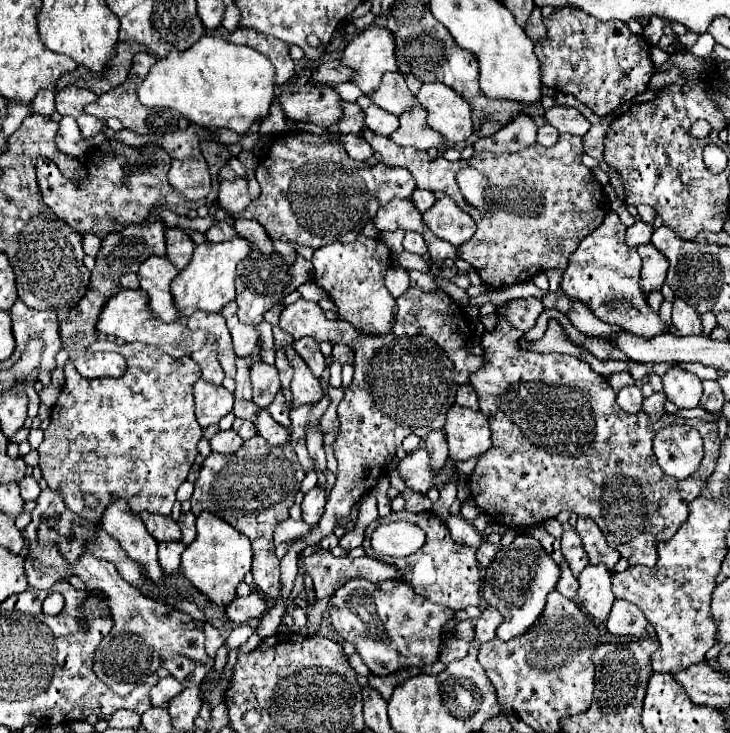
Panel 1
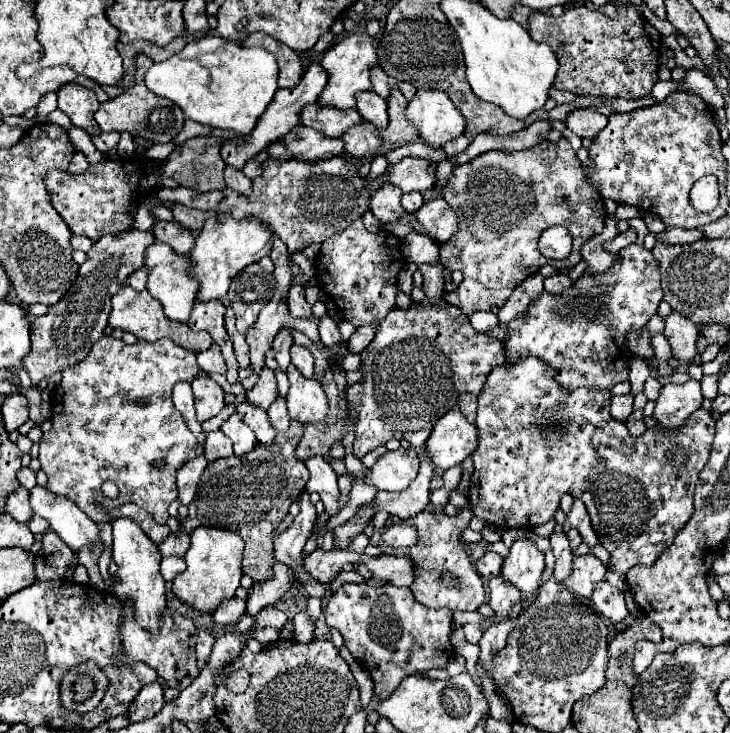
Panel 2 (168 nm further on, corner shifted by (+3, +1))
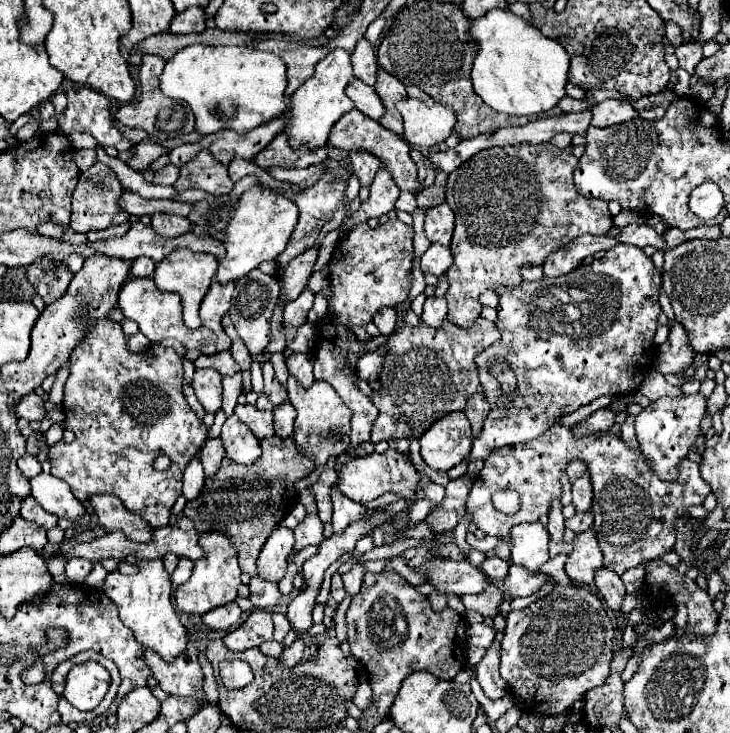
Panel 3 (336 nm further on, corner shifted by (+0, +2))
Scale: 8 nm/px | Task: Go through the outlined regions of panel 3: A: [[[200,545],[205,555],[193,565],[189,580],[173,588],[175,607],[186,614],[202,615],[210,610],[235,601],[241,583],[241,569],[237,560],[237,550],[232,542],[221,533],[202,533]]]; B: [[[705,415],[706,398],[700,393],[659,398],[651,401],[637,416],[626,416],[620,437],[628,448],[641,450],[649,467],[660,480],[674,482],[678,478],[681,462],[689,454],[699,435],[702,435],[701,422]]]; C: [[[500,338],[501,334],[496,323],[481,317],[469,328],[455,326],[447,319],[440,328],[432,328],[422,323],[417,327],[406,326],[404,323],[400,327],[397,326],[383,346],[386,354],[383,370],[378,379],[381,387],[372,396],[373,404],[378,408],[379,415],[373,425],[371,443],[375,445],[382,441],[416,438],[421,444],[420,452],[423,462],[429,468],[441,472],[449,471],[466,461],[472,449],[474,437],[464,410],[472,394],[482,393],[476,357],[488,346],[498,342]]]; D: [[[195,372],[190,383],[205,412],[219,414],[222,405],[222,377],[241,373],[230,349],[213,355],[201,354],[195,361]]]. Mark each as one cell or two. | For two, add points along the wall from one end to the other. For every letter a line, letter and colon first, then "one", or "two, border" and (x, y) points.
A: one
B: two, border (634, 416), (634, 433), (638, 448)
C: two, border (463, 412), (453, 411), (447, 413), (437, 419), (417, 438)
D: two, border (196, 369), (212, 367), (222, 376)

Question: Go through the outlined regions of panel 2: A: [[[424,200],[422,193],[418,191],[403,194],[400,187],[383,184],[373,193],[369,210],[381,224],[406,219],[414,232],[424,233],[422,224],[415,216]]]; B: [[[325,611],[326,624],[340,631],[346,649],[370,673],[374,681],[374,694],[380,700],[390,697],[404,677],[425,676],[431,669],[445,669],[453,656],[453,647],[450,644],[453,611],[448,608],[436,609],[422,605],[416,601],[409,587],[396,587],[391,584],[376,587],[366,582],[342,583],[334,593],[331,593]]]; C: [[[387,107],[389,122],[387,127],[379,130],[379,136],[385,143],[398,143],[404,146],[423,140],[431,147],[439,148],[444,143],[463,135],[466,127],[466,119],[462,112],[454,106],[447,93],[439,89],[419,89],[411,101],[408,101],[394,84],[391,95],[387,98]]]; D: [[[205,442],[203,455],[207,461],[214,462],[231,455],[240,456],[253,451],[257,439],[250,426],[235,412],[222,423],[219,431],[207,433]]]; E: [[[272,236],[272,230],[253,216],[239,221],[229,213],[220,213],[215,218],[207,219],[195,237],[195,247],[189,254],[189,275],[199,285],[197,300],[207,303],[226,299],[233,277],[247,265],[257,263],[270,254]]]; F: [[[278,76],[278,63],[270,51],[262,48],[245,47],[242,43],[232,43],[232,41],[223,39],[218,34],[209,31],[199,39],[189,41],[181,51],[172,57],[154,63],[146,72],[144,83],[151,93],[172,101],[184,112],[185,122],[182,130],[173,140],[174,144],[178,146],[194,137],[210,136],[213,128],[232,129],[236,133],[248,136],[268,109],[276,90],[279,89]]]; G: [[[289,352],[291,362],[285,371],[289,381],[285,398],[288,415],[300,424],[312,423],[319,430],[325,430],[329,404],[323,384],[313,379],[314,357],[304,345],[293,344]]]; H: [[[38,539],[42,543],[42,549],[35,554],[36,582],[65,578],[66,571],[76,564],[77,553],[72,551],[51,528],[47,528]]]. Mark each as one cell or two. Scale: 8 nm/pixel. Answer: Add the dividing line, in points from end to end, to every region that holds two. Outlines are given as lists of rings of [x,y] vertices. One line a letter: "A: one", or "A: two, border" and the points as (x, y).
A: two, border (403, 194), (400, 197), (400, 204), (414, 214)
B: one
C: two, border (409, 101), (405, 109), (405, 116), (417, 129), (421, 139)
D: two, border (219, 431), (221, 430), (230, 440), (233, 454)
E: one
F: two, border (185, 117), (188, 116), (202, 124), (213, 127)
G: two, border (290, 362), (307, 378), (312, 378)
H: one

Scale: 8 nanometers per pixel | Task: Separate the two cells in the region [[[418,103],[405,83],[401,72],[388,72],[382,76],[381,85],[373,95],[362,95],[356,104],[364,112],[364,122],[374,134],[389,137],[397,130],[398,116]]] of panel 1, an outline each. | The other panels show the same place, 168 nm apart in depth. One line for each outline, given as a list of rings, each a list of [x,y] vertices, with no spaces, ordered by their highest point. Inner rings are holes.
[[[388,72],[383,75],[379,89],[373,92],[370,98],[377,106],[395,116],[401,116],[402,112],[409,110],[414,103],[418,103],[416,95],[407,88],[405,75],[401,72]]]
[[[362,95],[357,98],[356,104],[364,112],[364,122],[374,134],[389,137],[397,130],[399,122],[398,116],[391,114],[388,110],[383,110],[377,106],[370,96]]]

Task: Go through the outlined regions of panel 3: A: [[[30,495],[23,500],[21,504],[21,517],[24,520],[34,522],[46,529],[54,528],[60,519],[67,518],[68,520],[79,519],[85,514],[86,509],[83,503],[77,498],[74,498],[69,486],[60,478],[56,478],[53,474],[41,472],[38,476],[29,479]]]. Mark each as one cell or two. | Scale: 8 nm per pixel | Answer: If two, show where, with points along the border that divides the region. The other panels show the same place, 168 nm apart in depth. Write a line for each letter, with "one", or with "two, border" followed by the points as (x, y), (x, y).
A: two, border (30, 494), (44, 509), (53, 513), (59, 519)

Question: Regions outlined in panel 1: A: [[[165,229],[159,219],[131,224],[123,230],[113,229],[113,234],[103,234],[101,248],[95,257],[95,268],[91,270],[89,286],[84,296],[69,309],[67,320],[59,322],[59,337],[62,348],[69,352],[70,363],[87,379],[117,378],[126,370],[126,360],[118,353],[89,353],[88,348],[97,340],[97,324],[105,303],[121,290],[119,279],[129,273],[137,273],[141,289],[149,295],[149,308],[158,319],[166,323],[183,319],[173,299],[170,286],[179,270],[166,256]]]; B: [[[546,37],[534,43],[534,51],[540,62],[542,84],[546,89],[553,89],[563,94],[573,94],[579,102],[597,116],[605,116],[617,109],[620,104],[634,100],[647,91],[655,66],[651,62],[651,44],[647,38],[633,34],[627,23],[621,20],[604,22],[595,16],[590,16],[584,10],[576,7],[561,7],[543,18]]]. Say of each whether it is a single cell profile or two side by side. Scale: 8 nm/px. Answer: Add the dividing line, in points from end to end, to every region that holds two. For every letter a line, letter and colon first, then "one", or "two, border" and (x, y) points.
A: two, border (165, 255), (151, 255), (139, 266), (137, 272)
B: one

